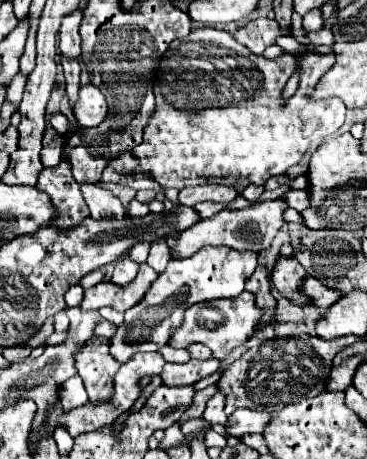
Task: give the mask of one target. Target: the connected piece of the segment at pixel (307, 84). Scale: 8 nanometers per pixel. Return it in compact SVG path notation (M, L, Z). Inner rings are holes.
M282 54L278 58L264 58L252 56L250 66L258 70L258 90L250 94L250 98L234 98L234 102L226 102L226 106L202 106L202 110L178 110L178 106L170 106L166 102L166 94L158 90L156 98L156 112L144 126L144 140L140 146L132 150L132 156L138 160L138 166L130 174L148 174L164 188L182 190L186 186L200 186L200 184L224 184L232 186L242 194L248 184L264 184L268 178L284 174L290 166L298 164L302 156L308 152L312 142L318 142L334 132L338 132L344 124L346 106L338 100L314 100L310 98L310 90L314 90L314 82L334 64L334 54ZM300 62L300 88L290 98L286 106L280 104L282 88L286 80L292 76Z

